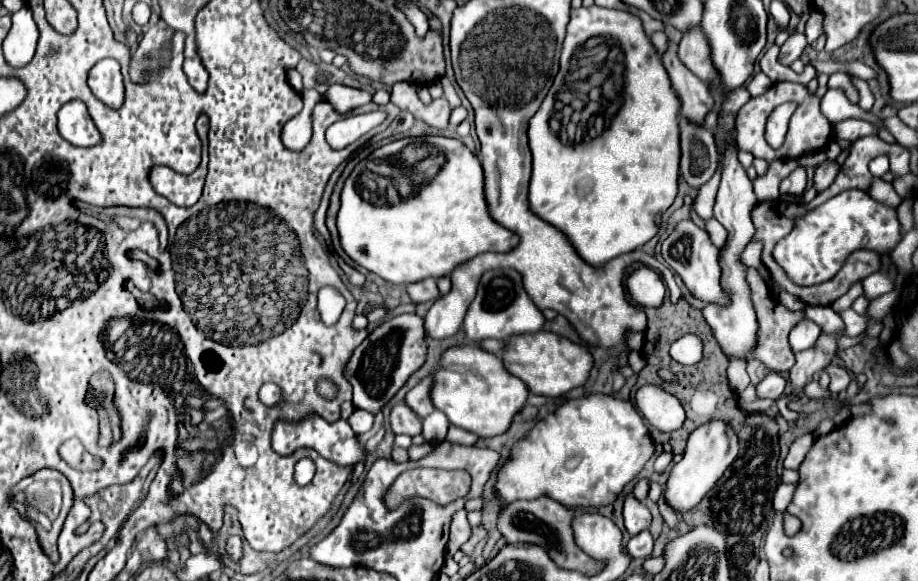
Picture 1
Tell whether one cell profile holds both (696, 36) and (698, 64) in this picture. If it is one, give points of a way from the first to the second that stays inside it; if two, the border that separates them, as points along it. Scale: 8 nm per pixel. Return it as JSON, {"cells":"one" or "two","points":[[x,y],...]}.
{"cells":"one","points":[[700,50]]}

